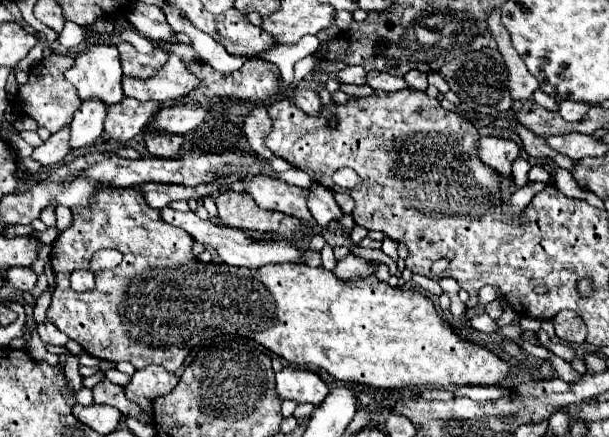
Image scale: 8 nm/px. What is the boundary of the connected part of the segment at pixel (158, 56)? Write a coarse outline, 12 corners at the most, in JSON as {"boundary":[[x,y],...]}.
{"boundary":[[120,43],[124,75],[148,79],[168,59],[162,47],[142,55]]}

